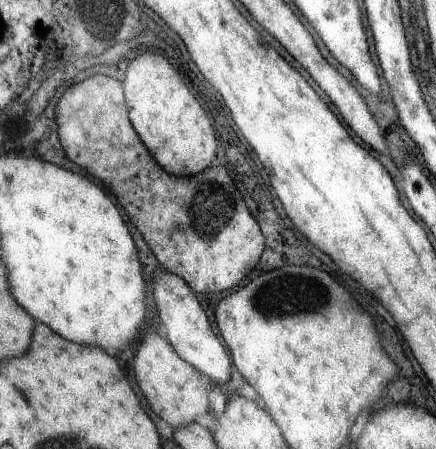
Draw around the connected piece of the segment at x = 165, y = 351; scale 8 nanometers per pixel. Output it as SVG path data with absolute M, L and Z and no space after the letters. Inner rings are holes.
M154 330L146 334L136 354L136 380L140 390L144 392L150 408L158 412L158 416L168 422L175 430L179 426L196 421L198 416L208 412L208 390L200 380L196 367L192 368L175 351L174 346L164 338L160 338Z

